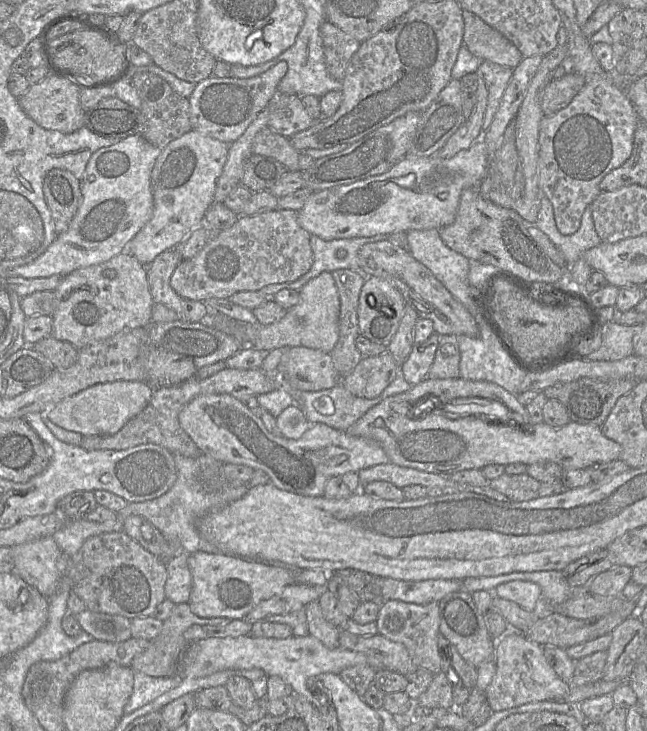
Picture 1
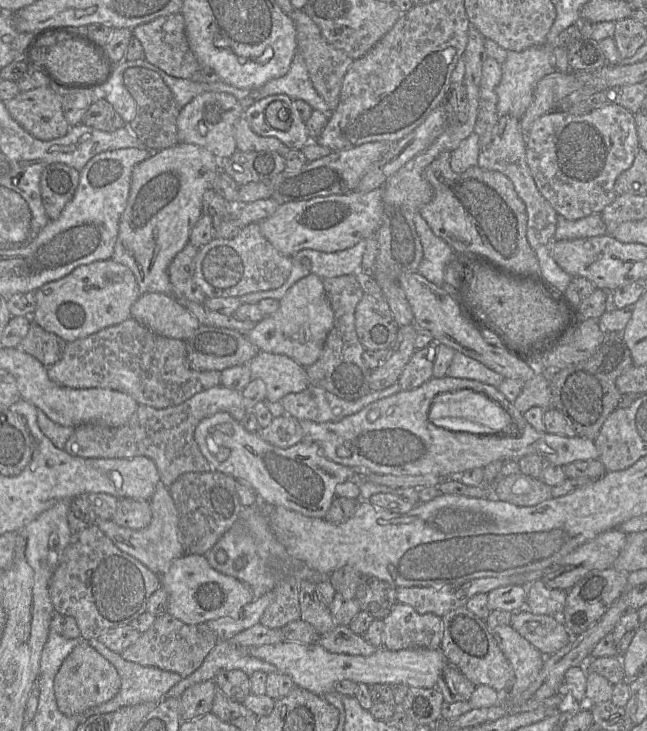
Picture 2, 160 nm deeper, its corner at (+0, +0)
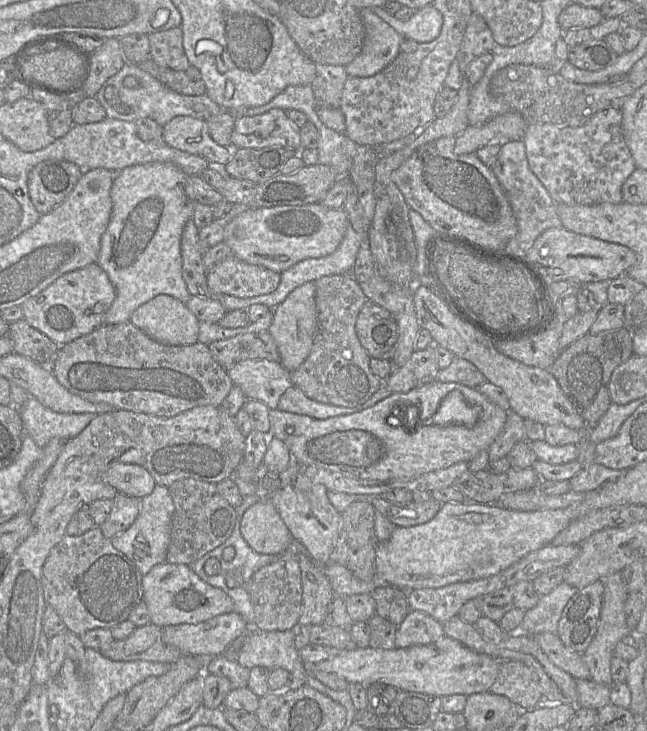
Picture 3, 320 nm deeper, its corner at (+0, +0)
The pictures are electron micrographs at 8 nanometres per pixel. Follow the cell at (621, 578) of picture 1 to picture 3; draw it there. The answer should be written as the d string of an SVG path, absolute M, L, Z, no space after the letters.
M596 580L578 590L564 607L557 635L567 648L583 654L591 643L598 627L603 593L603 580Z

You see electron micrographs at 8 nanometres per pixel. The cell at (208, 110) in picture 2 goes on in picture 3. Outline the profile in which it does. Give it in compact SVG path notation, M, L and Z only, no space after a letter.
M176 116L163 127L162 137L170 147L201 156L215 167L222 168L232 159L233 149L217 144L201 118Z

